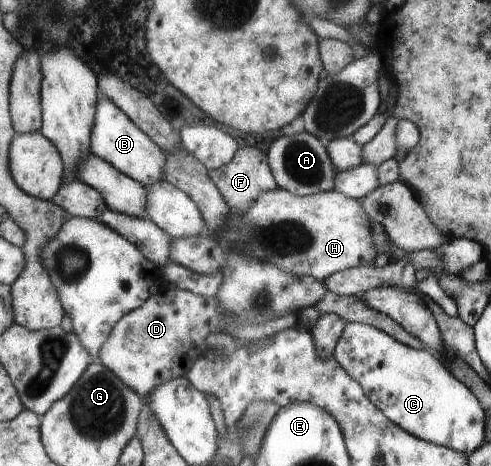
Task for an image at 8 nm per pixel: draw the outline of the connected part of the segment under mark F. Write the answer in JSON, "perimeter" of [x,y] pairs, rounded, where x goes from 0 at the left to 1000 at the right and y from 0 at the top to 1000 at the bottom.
{"perimeter":[[[499,313],[483,320],[475,341],[454,358],[428,365],[426,380],[454,418],[466,448],[483,457],[499,457],[536,410],[556,410],[566,403],[548,358],[546,333],[523,315]]]}

